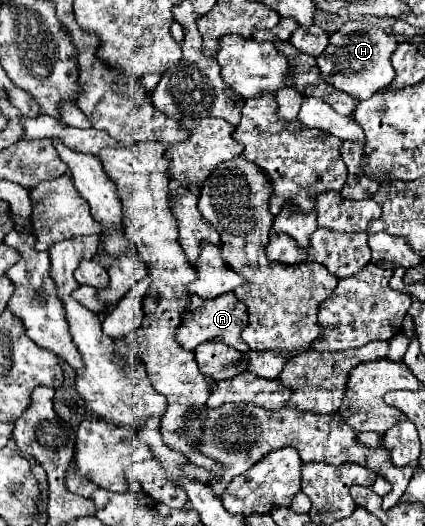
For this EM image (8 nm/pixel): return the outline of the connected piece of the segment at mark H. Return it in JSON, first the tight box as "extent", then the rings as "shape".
{"extent":[316,16,398,100],"shape":[[[366,16],[354,22],[342,24],[342,28],[330,36],[330,44],[316,58],[316,62],[322,78],[330,86],[350,94],[352,98],[366,100],[374,92],[386,88],[392,82],[394,68],[390,64],[390,56],[396,50],[396,46],[398,42],[396,42],[396,36],[390,32],[390,24],[380,18]]]}

